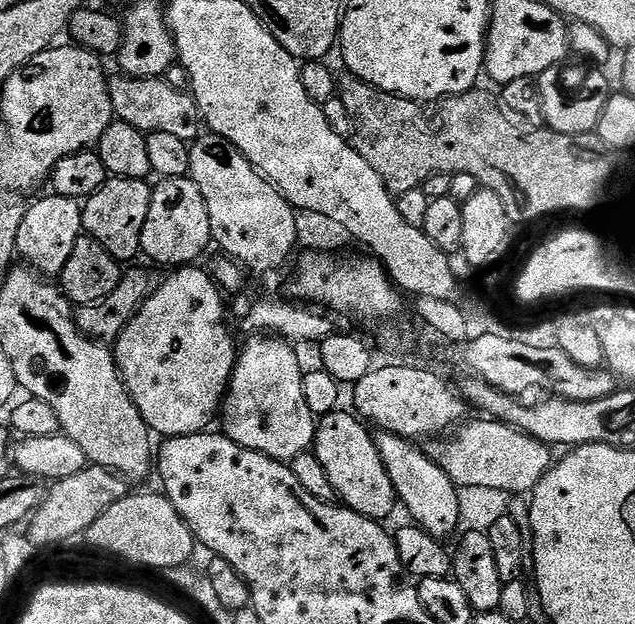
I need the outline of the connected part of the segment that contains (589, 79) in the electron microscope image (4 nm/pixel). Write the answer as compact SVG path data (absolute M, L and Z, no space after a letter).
M564 63L549 67L549 71L545 71L537 79L541 121L554 133L564 133L565 135L589 133L597 127L601 111L609 96L607 77L599 70L602 68L592 67L587 63L571 64Z

